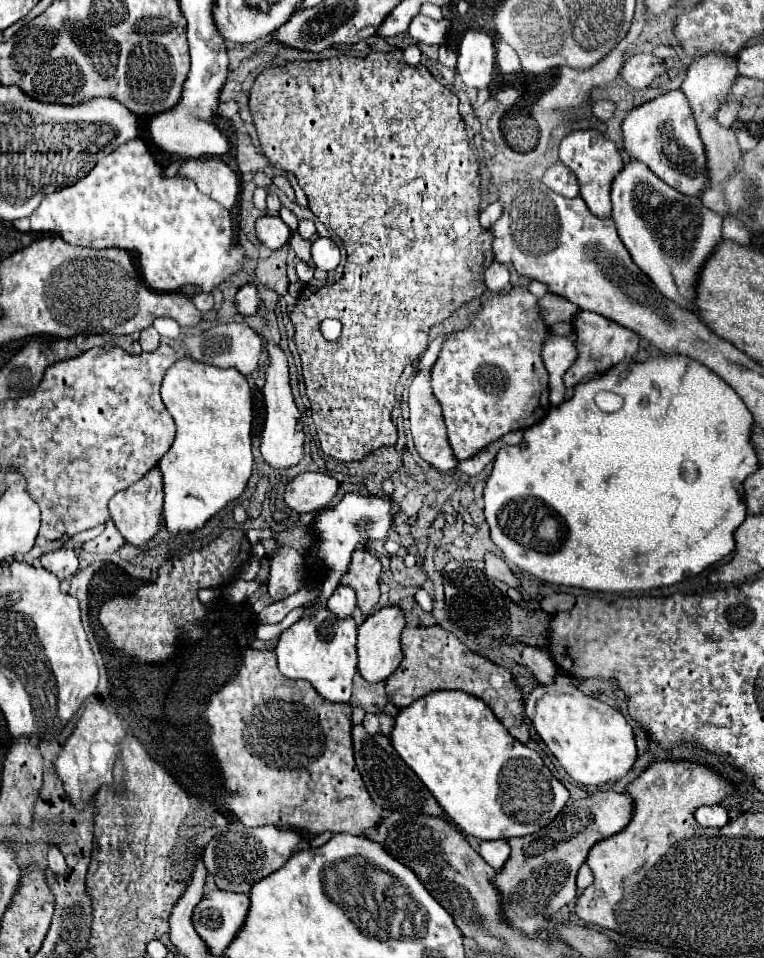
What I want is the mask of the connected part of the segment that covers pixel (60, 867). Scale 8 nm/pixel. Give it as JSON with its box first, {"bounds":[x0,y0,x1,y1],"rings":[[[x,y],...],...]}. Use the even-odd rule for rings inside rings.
{"bounds":[48,844,66,874],"rings":[[[50,844],[48,846],[48,868],[54,872],[54,874],[62,874],[66,870],[66,862],[64,862],[64,856],[60,854],[60,850]]]}

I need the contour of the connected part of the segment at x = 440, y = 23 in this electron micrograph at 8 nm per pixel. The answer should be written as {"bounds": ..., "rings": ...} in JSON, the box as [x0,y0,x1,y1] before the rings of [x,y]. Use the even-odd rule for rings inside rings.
{"bounds":[408,14,448,44],"rings":[[[416,14],[408,26],[408,34],[416,42],[424,44],[444,44],[448,32],[448,20],[432,20],[424,14]]]}

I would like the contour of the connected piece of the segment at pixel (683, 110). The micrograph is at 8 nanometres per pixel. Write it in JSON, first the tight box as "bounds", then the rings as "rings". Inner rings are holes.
{"bounds":[622,90,706,196],"rings":[[[682,90],[666,92],[650,102],[632,108],[622,120],[622,150],[632,160],[646,164],[658,178],[662,178],[662,182],[682,194],[698,196],[706,188],[704,144],[700,140],[692,108]],[[672,140],[678,144],[678,156],[664,154],[664,146]]]}

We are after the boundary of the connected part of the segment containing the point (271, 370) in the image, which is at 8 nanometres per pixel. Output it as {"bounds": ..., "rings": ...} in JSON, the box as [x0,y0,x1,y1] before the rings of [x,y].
{"bounds":[260,340,304,470],"rings":[[[270,340],[264,342],[264,350],[268,352],[268,366],[266,366],[266,384],[262,388],[264,400],[266,400],[266,422],[262,430],[262,444],[260,452],[264,460],[274,470],[286,470],[296,466],[304,456],[304,430],[300,422],[300,412],[296,408],[292,388],[290,388],[290,374],[288,374],[288,362],[282,348]]]}

